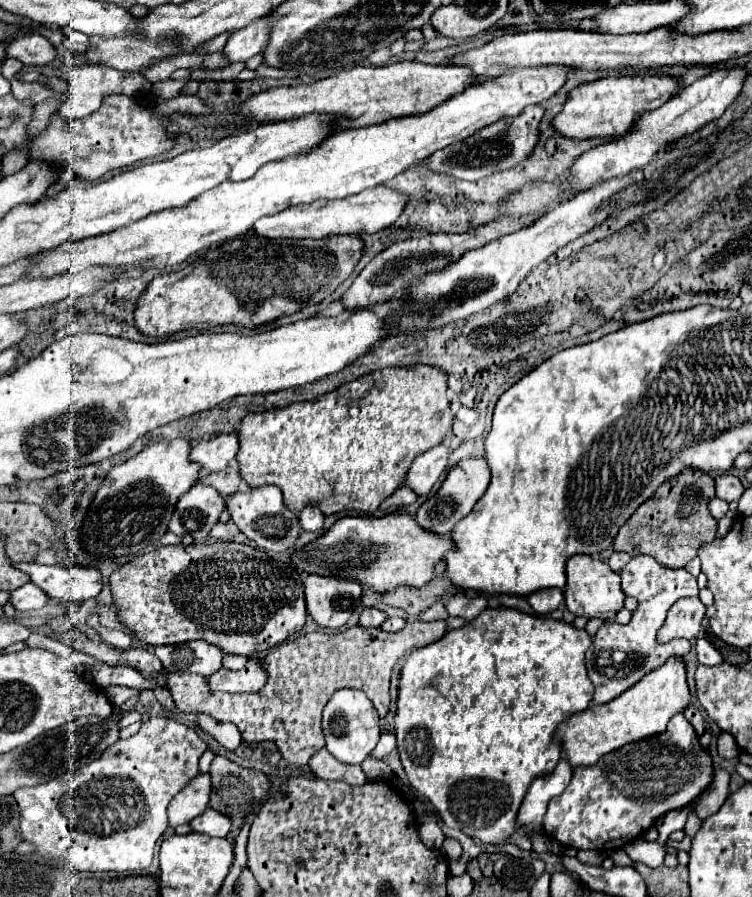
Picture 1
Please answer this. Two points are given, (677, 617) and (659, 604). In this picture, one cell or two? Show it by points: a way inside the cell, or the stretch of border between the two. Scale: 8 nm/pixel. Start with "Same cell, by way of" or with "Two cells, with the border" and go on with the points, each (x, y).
Two cells, with the border (690, 641), (678, 638), (669, 641), (667, 644), (662, 644), (656, 642), (656, 636), (667, 618), (669, 609), (679, 599), (688, 596), (699, 596)

